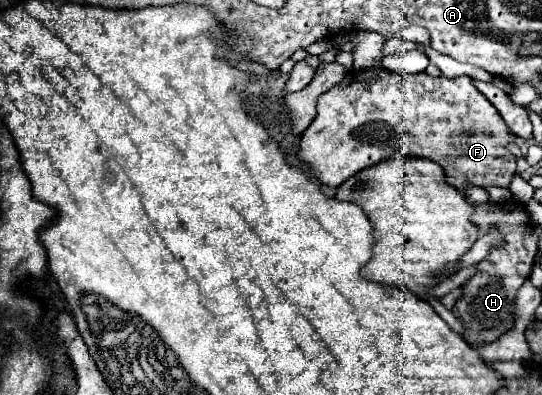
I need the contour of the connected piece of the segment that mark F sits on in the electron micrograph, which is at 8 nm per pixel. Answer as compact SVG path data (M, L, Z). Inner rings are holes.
M350 69L336 87L318 97L316 109L318 115L310 123L310 127L302 133L296 155L312 169L314 177L320 183L330 187L338 187L360 169L384 161L386 157L390 157L392 151L396 153L398 149L408 149L412 155L436 161L444 169L446 181L460 191L472 183L480 187L488 185L508 187L516 171L516 157L504 149L506 143L514 141L514 135L506 127L496 107L476 89L470 77L448 79L444 75L430 77L426 73L400 75L386 69L364 69L364 71ZM400 127L410 127L410 129L404 133Z

